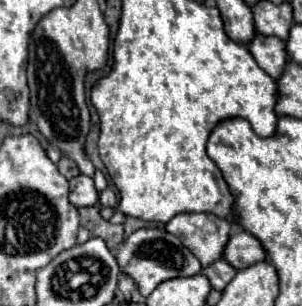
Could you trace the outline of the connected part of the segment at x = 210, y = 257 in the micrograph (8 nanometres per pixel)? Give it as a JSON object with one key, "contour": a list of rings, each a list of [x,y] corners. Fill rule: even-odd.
{"contour":[[[181,213],[175,215],[165,229],[177,235],[181,243],[201,261],[201,265],[207,267],[223,257],[231,223],[213,213]]]}

